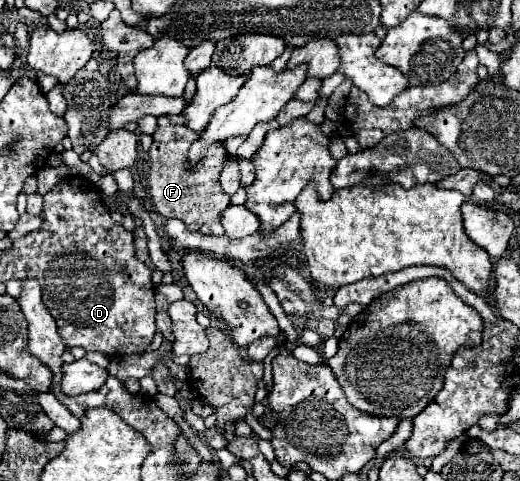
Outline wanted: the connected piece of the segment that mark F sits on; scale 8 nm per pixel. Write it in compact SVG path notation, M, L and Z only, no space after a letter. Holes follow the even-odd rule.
M166 116L158 117L158 127L153 134L153 143L147 158L143 160L143 170L133 174L137 178L135 184L143 184L145 196L143 202L147 208L157 210L165 218L179 218L185 222L187 230L199 230L199 226L219 226L219 212L229 206L229 196L219 186L219 172L223 168L223 162L227 160L227 150L223 144L211 146L205 152L205 158L195 166L185 170L185 158L187 148L191 142L199 138L199 134L193 134L193 130L183 125L175 125ZM173 130L177 130L177 140L173 136Z

